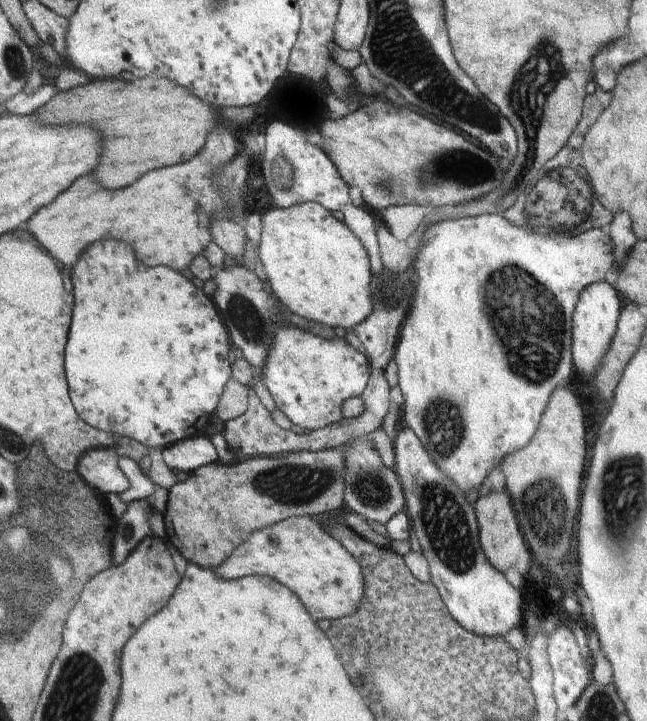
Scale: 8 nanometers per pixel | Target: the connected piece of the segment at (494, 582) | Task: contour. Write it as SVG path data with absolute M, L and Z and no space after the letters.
M409 426L394 440L396 473L404 486L406 512L430 564L432 583L440 589L452 617L480 637L501 637L521 620L521 596L506 578L489 564L480 547L479 525L465 493L432 459L417 433Z

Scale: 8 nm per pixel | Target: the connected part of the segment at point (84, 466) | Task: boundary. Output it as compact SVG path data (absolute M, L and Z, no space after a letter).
M98 448L87 451L81 458L79 474L102 495L129 490L132 480L117 465L115 448Z

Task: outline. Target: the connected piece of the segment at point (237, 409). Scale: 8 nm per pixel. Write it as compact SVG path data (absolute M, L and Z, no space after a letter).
M235 379L230 380L217 407L216 417L227 422L243 416L250 405L249 391L249 386Z

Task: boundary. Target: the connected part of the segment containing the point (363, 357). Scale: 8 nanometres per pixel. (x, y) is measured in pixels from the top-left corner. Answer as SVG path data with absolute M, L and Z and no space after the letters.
M281 323L274 330L274 339L268 348L266 363L262 368L261 377L269 392L275 399L277 409L290 420L291 423L305 428L307 431L316 431L345 419L342 414L342 404L351 397L363 396L372 378L372 363L365 352L353 348L343 337L325 339L295 327Z

